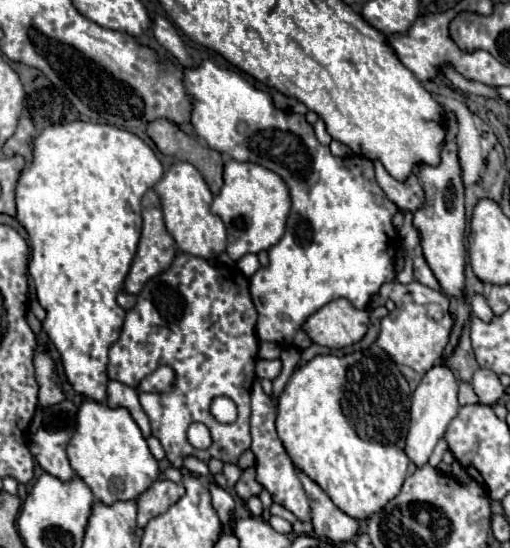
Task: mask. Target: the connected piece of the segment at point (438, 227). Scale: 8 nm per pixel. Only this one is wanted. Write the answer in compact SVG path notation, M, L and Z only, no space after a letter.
M446 111L442 117L442 127L446 129L446 139L440 153L440 163L436 167L420 165L416 167L416 175L422 181L422 189L426 195L426 201L420 209L414 211L414 227L420 233L424 257L438 277L444 291L448 291L450 297L458 297L464 291L464 183L462 183L462 171L458 161L458 145L456 145L456 133L458 133L458 119L452 111Z

